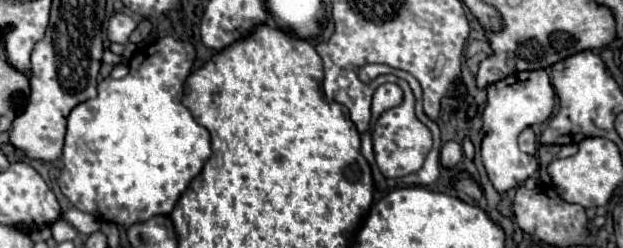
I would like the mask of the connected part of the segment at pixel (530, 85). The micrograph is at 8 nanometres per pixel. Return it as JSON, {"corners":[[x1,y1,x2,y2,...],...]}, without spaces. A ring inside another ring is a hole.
{"corners":[[534,70,534,72,528,72,528,76,524,74,508,76,502,82,488,86,486,91,487,102,481,114,484,132,481,143,482,162,496,192,504,194,520,186,526,178,530,178,538,170,536,158,524,154,518,148,518,136,524,128,536,122,544,122,552,114,554,88,544,70]]}

